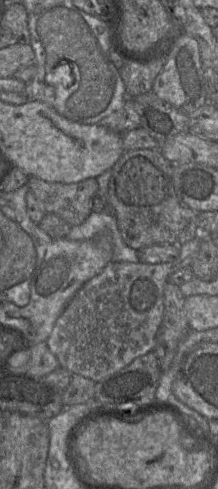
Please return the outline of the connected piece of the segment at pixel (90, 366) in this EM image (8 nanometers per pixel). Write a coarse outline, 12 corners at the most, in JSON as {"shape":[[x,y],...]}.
{"shape":[[177,259],[111,261],[69,301],[46,341],[99,382],[153,351]]}

